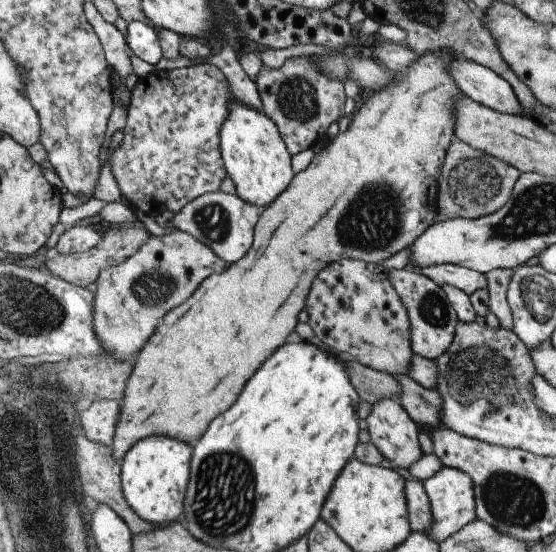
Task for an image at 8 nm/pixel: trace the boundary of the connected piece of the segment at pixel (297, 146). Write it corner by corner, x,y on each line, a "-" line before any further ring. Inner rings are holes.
316,55
290,57
278,69
262,67
254,79
263,112
278,126
291,156
311,148
318,139
328,138
328,127
344,116
344,82
320,73
314,59

